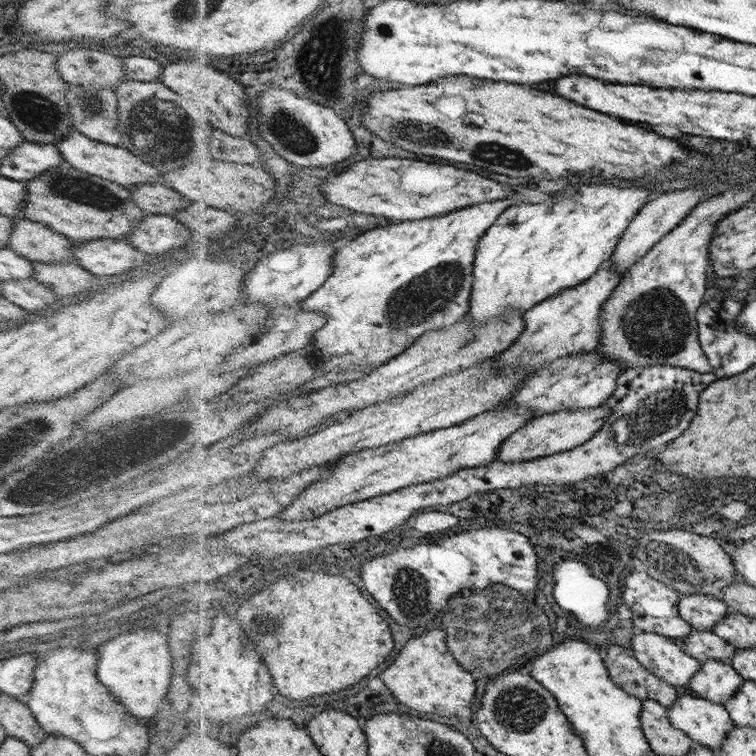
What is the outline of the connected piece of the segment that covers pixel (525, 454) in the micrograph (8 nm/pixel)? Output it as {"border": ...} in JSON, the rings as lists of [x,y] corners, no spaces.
{"border":[[[600,405],[591,409],[562,410],[556,413],[540,415],[528,421],[522,429],[518,429],[499,450],[497,460],[502,462],[523,462],[541,457],[550,458],[552,455],[564,453],[584,443],[591,441],[596,433],[603,428],[607,418],[611,416],[611,407]]]}

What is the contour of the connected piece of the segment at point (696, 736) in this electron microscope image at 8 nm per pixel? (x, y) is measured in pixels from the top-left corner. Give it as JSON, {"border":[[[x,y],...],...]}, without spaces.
{"border":[[[688,689],[679,692],[676,702],[667,709],[667,714],[670,721],[680,730],[686,731],[696,744],[716,751],[735,727],[724,705],[700,698]]]}

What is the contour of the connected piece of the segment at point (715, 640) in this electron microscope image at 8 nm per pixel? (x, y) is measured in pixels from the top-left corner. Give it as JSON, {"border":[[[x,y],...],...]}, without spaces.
{"border":[[[712,630],[693,631],[682,640],[683,651],[695,657],[699,663],[709,658],[716,658],[729,662],[735,655],[735,646],[730,645],[726,639],[716,636]]]}

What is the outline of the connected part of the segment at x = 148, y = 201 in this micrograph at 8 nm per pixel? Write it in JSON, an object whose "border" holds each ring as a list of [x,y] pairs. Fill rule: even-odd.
{"border":[[[162,182],[139,184],[134,186],[130,192],[135,203],[143,211],[153,214],[166,214],[174,217],[179,210],[193,203],[189,198]]]}

